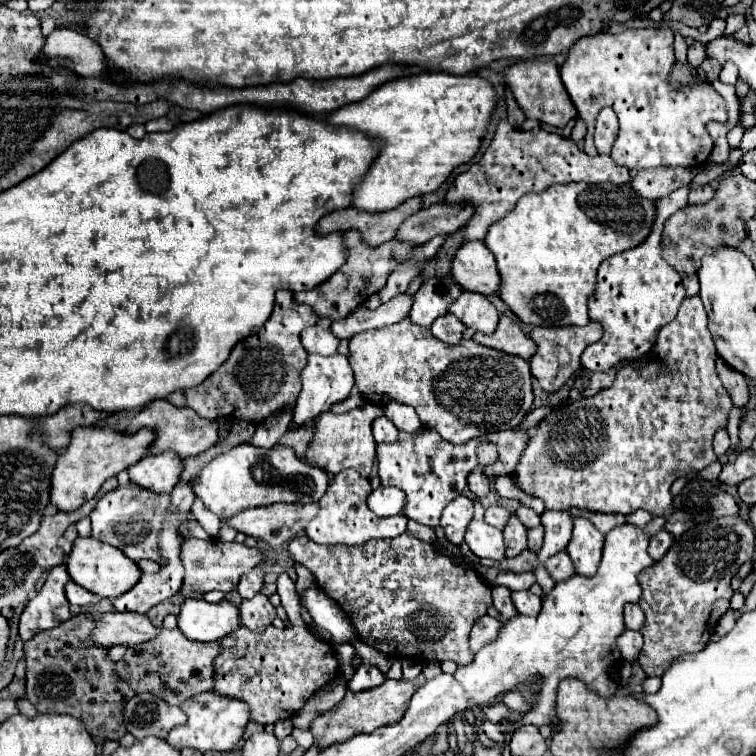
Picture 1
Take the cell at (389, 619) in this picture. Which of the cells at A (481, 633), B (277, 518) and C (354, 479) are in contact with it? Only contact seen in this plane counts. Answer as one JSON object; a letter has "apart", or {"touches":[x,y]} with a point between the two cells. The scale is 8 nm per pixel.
{"A":{"touches":[470,631]},"B":{"touches":[292,539]},"C":{"touches":[350,545]}}

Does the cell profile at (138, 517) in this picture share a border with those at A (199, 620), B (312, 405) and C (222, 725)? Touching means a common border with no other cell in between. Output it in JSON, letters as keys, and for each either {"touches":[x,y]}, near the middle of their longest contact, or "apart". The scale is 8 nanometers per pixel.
{"A":"apart","B":"apart","C":"apart"}

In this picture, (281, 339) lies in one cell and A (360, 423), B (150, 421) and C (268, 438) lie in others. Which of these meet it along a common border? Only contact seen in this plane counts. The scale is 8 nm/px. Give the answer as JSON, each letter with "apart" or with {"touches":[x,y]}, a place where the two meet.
{"A":"apart","B":{"touches":[192,410]},"C":{"touches":[274,414]}}

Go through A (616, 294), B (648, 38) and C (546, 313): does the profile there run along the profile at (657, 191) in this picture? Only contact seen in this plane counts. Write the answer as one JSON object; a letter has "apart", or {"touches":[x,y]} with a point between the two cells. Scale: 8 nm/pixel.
{"A":{"touches":[671,192]},"B":{"touches":[669,167]},"C":{"touches":[639,196]}}

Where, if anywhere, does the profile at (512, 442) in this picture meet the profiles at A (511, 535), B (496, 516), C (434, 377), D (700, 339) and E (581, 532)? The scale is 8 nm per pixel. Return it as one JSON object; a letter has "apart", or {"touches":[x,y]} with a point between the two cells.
{"A":"apart","B":"apart","C":{"touches":[501,430]},"D":{"touches":[521,454]},"E":"apart"}

